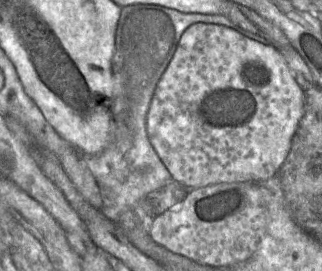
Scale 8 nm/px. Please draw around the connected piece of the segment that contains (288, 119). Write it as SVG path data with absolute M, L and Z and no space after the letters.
M194 23L183 32L172 59L157 83L146 117L147 136L172 178L188 189L224 182L263 183L279 173L303 117L304 103L304 90L295 80L285 58L277 47L251 40L222 25Z

